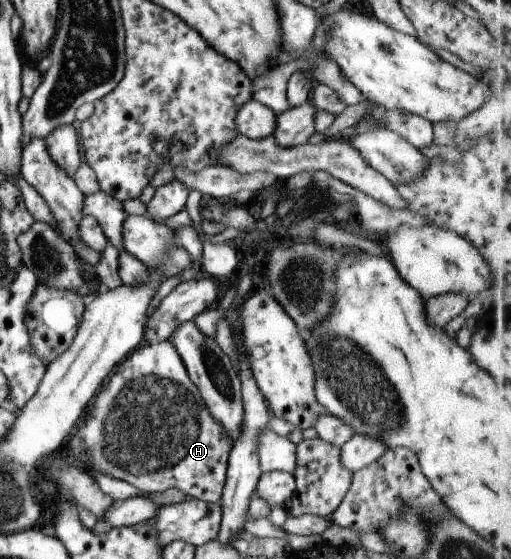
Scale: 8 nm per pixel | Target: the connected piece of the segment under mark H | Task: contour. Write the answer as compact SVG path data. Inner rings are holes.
M143 341L97 392L64 453L82 469L111 474L143 493L176 488L188 498L218 503L233 443L224 426L212 419L172 342L152 345ZM82 459L86 459L85 466Z

